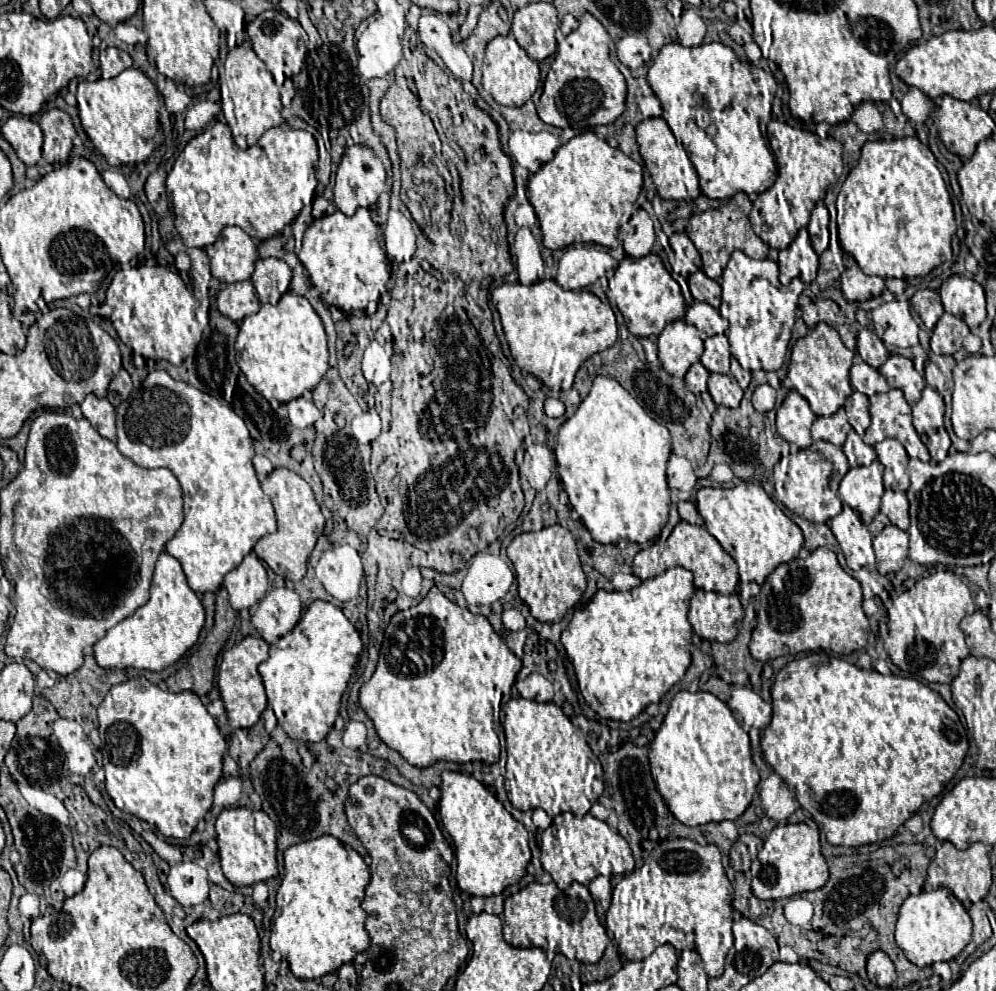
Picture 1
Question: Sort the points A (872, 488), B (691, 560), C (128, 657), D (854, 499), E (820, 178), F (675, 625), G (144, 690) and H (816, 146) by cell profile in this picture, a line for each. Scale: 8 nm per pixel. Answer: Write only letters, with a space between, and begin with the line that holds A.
A D
B
C
E H
F
G

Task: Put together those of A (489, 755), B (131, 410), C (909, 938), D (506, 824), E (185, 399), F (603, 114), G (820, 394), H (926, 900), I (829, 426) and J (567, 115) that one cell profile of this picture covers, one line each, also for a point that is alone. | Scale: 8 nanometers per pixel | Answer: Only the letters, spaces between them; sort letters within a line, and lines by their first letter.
A
B E
C H
D
F J
G
I

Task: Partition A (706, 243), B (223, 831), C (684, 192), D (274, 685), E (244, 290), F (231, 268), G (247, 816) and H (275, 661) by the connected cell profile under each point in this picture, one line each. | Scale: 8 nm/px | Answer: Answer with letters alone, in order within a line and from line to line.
A
B G
C
D H
E
F

